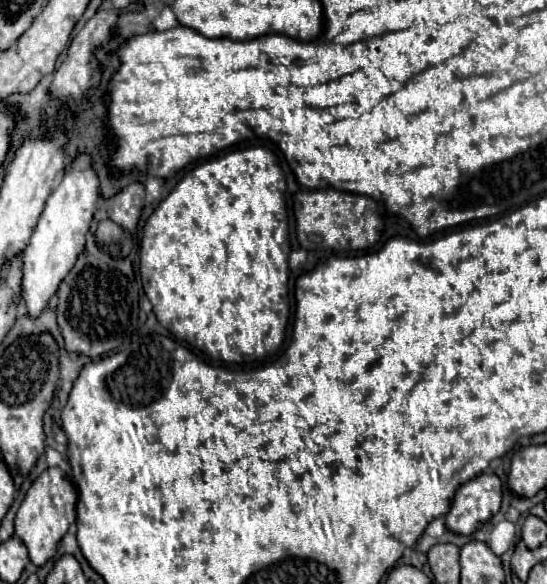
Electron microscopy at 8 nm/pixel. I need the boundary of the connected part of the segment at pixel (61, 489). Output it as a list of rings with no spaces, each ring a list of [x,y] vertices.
[[[46,468],[28,488],[24,502],[16,512],[16,536],[26,544],[34,566],[42,566],[56,554],[58,542],[68,532],[70,524],[76,522],[76,500],[78,492],[60,468]]]

